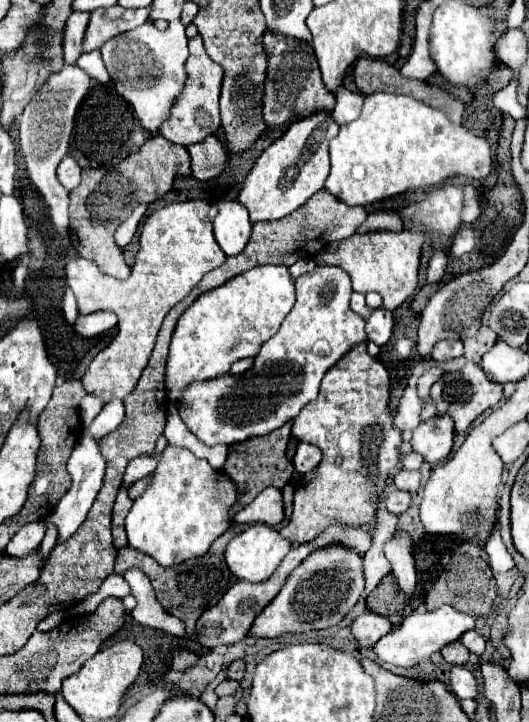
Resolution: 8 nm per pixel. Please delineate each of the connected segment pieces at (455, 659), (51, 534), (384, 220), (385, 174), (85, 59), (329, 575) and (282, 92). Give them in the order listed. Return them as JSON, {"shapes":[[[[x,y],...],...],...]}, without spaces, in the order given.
{"shapes":[[[[457,640],[457,642],[451,642],[451,644],[447,644],[447,646],[443,646],[441,648],[441,656],[443,656],[443,660],[447,662],[447,664],[465,664],[467,662],[467,658],[469,658],[469,650]]],[[[49,524],[49,528],[47,528],[47,532],[45,532],[45,538],[40,545],[40,554],[42,567],[47,562],[47,556],[49,556],[49,552],[51,552],[51,548],[57,544],[57,526],[55,524]]],[[[375,212],[375,214],[369,214],[367,220],[357,228],[357,234],[399,232],[399,230],[403,230],[403,224],[395,212]]],[[[369,94],[365,98],[363,112],[357,120],[339,128],[339,134],[329,144],[331,174],[325,182],[325,190],[345,202],[347,206],[365,206],[375,198],[389,198],[411,188],[425,188],[443,184],[451,176],[485,178],[491,170],[491,148],[489,142],[477,136],[463,124],[453,124],[441,110],[435,110],[411,96],[403,94]]],[[[99,50],[89,52],[89,54],[83,54],[83,56],[77,60],[77,66],[79,66],[81,70],[85,70],[85,72],[87,72],[91,78],[95,78],[97,82],[101,82],[101,84],[107,84],[107,82],[109,82],[109,74],[107,74],[107,70],[105,70],[105,64],[103,64],[103,60],[101,60]]],[[[331,544],[331,546],[319,548],[311,552],[289,574],[281,592],[255,618],[251,634],[259,638],[277,638],[291,632],[309,632],[309,630],[335,626],[357,604],[363,588],[365,588],[363,558],[355,550],[343,544]]],[[[263,34],[263,48],[267,52],[267,78],[263,86],[263,122],[269,130],[281,130],[293,120],[309,118],[317,112],[331,112],[335,96],[321,80],[321,70],[315,52],[309,44],[283,40],[283,36]]]]}

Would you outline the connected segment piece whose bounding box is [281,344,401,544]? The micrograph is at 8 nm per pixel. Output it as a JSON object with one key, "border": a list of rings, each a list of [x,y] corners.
{"border":[[[365,344],[353,346],[333,368],[327,370],[321,382],[321,392],[319,398],[307,404],[299,416],[293,420],[291,434],[301,440],[301,442],[311,442],[321,448],[323,460],[315,468],[315,472],[303,474],[293,496],[293,516],[289,524],[281,530],[281,536],[287,538],[289,542],[303,544],[315,538],[329,522],[333,520],[343,520],[349,524],[369,524],[375,528],[377,522],[377,508],[379,508],[379,494],[385,488],[385,480],[389,472],[397,466],[399,462],[399,444],[401,444],[401,432],[393,428],[391,424],[391,412],[387,408],[389,404],[389,374],[385,366],[377,360],[371,358],[365,350]]]}

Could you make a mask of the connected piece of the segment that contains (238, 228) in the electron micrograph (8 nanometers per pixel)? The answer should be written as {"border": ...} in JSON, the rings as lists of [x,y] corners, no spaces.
{"border":[[[223,200],[217,204],[219,214],[213,220],[215,240],[227,256],[239,254],[251,234],[251,220],[247,208],[237,200]]]}

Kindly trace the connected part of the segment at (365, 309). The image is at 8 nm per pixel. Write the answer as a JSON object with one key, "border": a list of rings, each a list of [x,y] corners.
{"border":[[[357,292],[351,294],[351,310],[353,310],[355,314],[359,314],[361,318],[367,318],[367,316],[371,316],[371,312],[375,312],[373,308],[369,308],[369,306],[365,304],[365,296],[363,296],[363,294],[357,294]]]}

